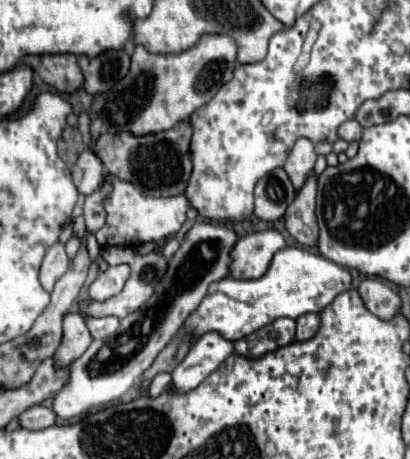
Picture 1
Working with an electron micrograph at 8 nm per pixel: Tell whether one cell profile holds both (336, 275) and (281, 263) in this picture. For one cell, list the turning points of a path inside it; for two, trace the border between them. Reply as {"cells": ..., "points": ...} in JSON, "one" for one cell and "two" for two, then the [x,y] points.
{"cells":"one","points":[[298,262],[283,266]]}

